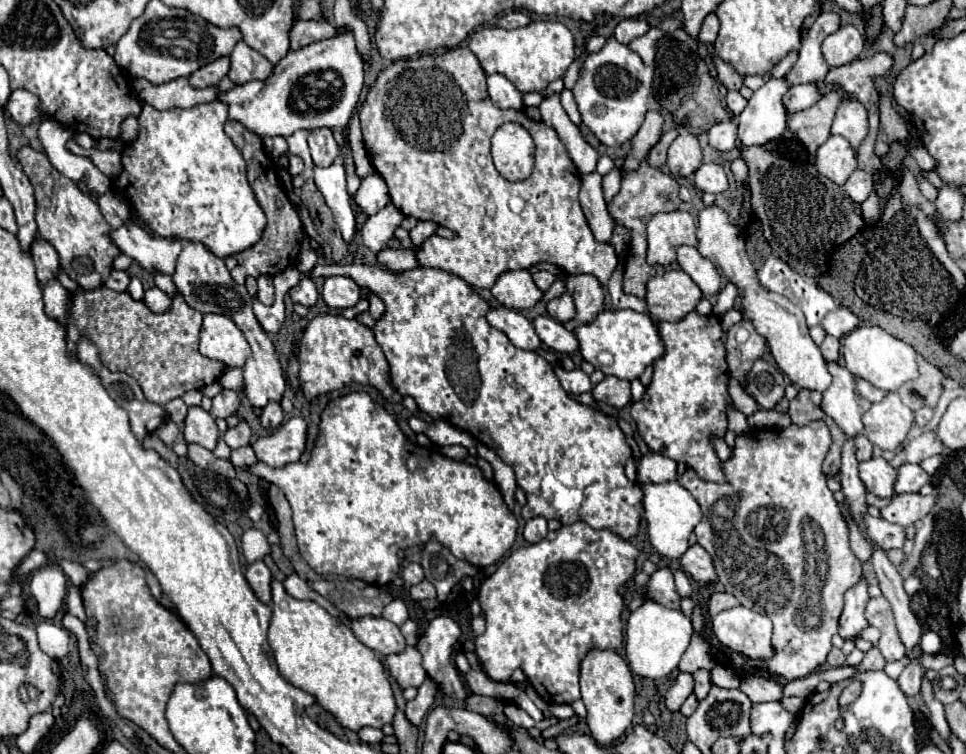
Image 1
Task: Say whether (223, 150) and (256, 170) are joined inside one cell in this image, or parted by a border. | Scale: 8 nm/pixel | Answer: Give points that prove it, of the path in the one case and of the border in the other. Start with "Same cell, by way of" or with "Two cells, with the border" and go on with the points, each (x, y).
Two cells, with the border (228, 119), (224, 125), (225, 134), (231, 138), (233, 144), (239, 149), (241, 156), (245, 159), (247, 180), (255, 193), (259, 206), (263, 209)

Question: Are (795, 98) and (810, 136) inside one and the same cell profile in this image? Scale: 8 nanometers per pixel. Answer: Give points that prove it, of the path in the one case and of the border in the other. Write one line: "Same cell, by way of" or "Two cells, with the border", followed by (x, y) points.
Two cells, with the border (788, 115), (811, 108), (827, 92), (837, 89)

